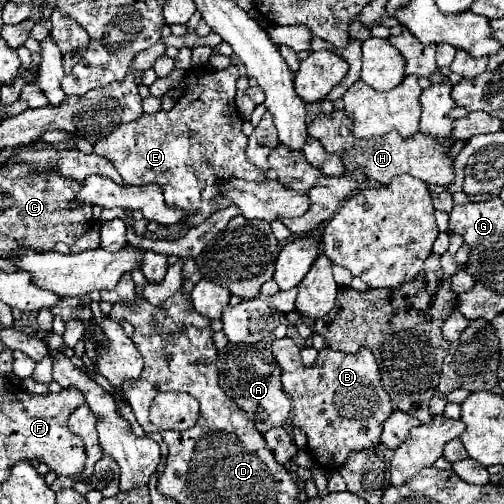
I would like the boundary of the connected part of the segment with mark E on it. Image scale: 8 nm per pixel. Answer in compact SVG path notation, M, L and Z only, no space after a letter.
M230 65L222 71L210 67L196 67L186 73L184 81L186 81L186 89L170 111L158 111L154 115L142 113L136 121L120 125L106 139L94 143L94 153L108 159L126 183L158 183L164 191L168 207L176 207L192 213L184 225L194 227L204 223L204 219L208 219L214 211L230 205L230 201L222 195L218 187L224 177L236 177L236 179L258 181L258 183L268 179L264 171L260 167L254 167L246 157L248 137L242 133L242 117L234 103L238 67Z

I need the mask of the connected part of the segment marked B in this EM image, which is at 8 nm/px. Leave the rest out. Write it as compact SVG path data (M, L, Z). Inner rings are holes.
M290 337L274 339L272 353L282 367L282 385L294 405L292 425L300 427L306 437L306 451L318 467L338 471L350 453L374 447L382 435L382 423L392 413L388 393L382 389L378 365L370 349L360 347L356 353L338 353L324 349L312 367L304 367L300 349Z

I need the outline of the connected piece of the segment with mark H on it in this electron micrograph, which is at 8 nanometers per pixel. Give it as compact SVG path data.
M334 111L332 119L326 119L324 115L320 115L318 119L314 119L312 125L308 125L308 131L312 137L316 137L322 143L326 153L340 155L344 169L348 173L362 171L370 179L382 185L388 185L394 177L404 175L404 173L416 179L422 179L424 183L434 183L434 185L444 185L444 187L454 183L454 159L448 157L448 151L454 145L452 139L442 139L440 143L438 139L432 139L430 135L424 135L424 133L416 133L404 139L398 131L390 131L380 137L358 141L352 135L352 121L346 117L344 111Z

